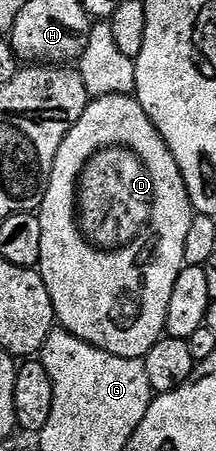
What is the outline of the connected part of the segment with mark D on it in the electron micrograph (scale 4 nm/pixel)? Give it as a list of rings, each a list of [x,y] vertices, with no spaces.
[[[107,95],[90,100],[83,111],[79,123],[71,127],[69,134],[59,147],[59,155],[55,155],[55,163],[51,171],[49,186],[39,210],[43,227],[43,247],[39,272],[47,291],[51,295],[53,315],[56,324],[75,335],[80,341],[94,345],[99,351],[107,351],[111,355],[119,355],[123,359],[144,359],[155,347],[155,343],[166,336],[167,303],[171,303],[171,290],[175,288],[175,279],[179,279],[181,270],[185,268],[183,243],[187,243],[187,231],[191,227],[191,219],[195,210],[187,187],[183,183],[183,175],[159,131],[155,131],[155,123],[147,119],[147,111],[138,103],[136,96]]]

